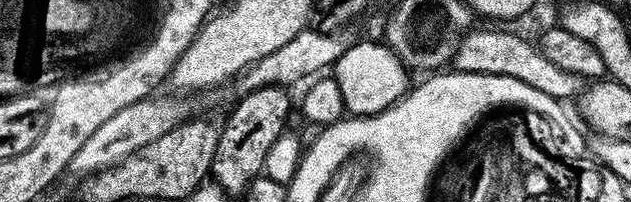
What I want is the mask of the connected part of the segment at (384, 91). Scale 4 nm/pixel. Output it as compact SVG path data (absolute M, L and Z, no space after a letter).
M365 40L362 44L350 43L349 49L340 56L331 69L331 76L337 80L345 103L344 111L353 116L375 116L397 103L410 87L408 75L410 76L410 73L405 65L389 49L388 44L384 42L376 44L373 40Z

